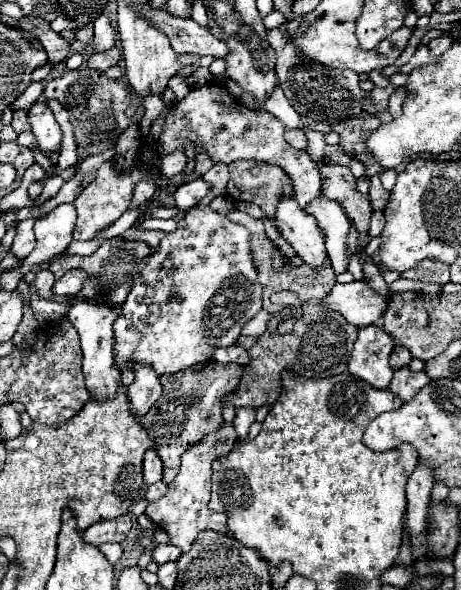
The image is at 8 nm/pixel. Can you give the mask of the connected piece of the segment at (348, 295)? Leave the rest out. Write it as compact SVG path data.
M353 281L345 285L335 283L323 305L327 309L339 311L349 323L357 327L367 327L381 319L387 309L387 299L371 289L365 281Z

